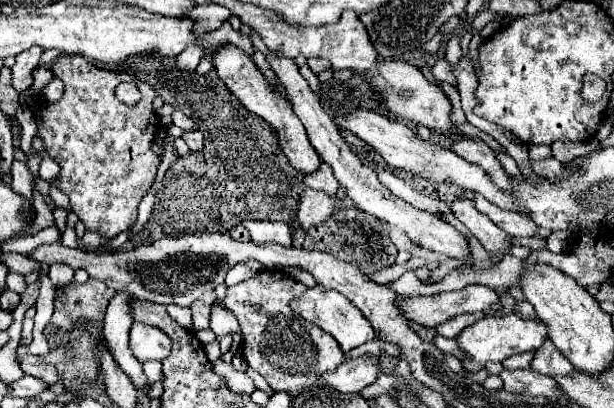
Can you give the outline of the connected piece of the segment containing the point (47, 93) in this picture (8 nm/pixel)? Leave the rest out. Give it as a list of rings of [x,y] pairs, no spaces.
[[[56,77],[42,89],[42,97],[46,103],[56,103],[62,97],[62,91],[64,91],[64,83]]]

